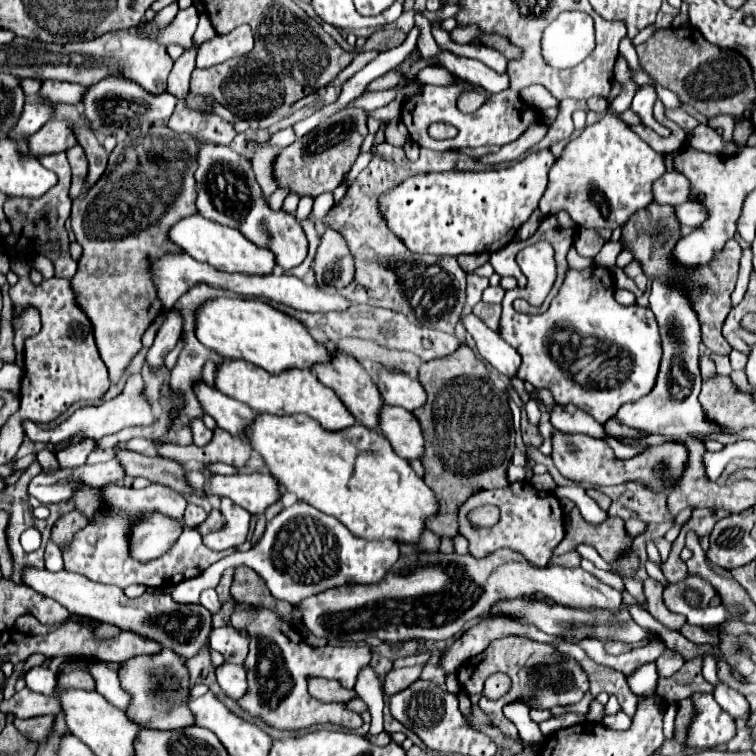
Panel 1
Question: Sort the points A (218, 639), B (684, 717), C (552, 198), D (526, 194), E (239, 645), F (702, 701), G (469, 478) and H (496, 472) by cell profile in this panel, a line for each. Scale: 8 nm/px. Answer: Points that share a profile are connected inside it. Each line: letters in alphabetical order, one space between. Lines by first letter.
A E
B
C
D
F
G H

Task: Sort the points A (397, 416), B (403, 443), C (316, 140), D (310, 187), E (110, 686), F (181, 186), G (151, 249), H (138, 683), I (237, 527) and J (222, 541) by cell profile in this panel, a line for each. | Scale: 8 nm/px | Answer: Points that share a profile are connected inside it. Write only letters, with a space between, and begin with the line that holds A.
A B
C D
E
F G
H
I J

